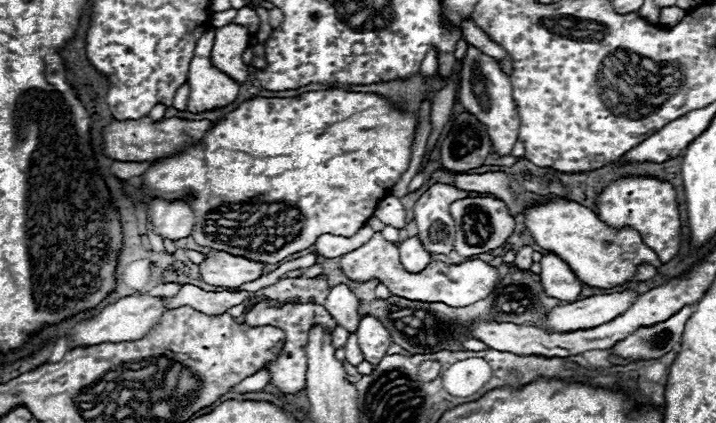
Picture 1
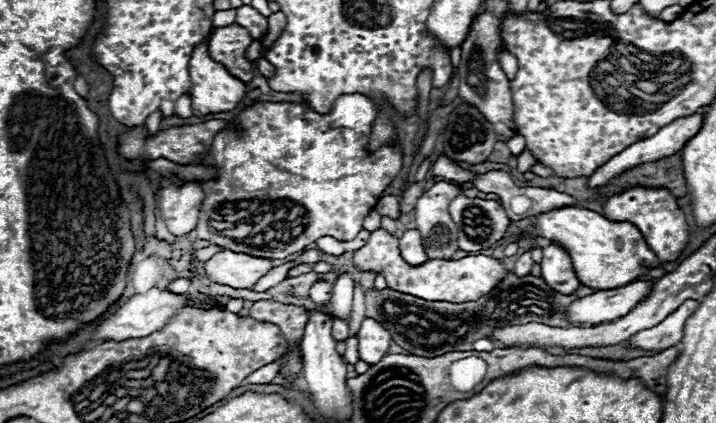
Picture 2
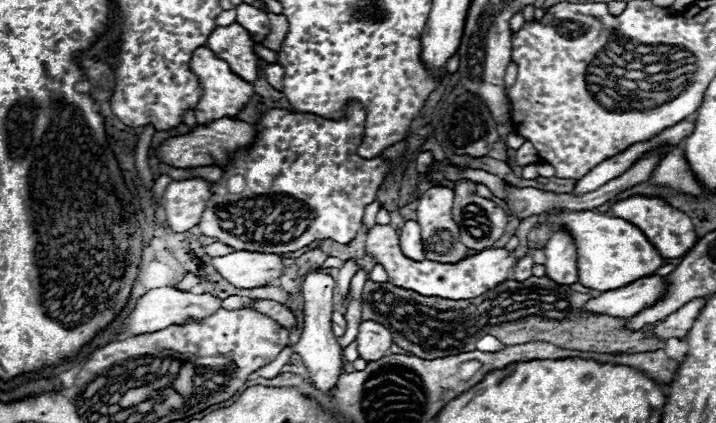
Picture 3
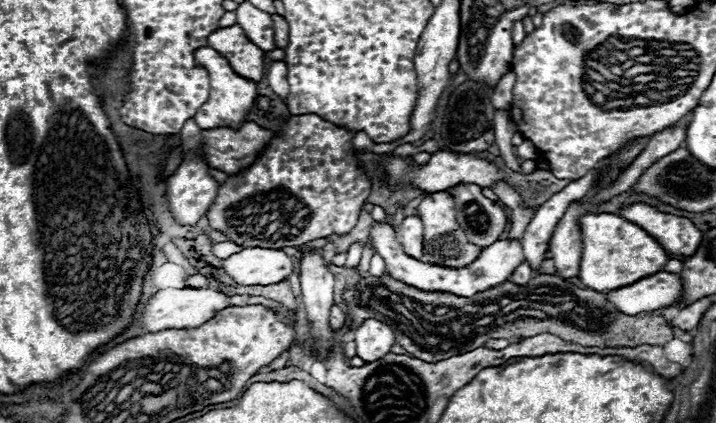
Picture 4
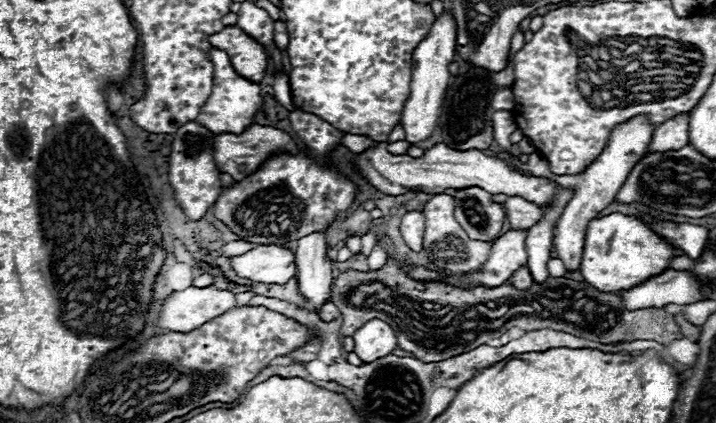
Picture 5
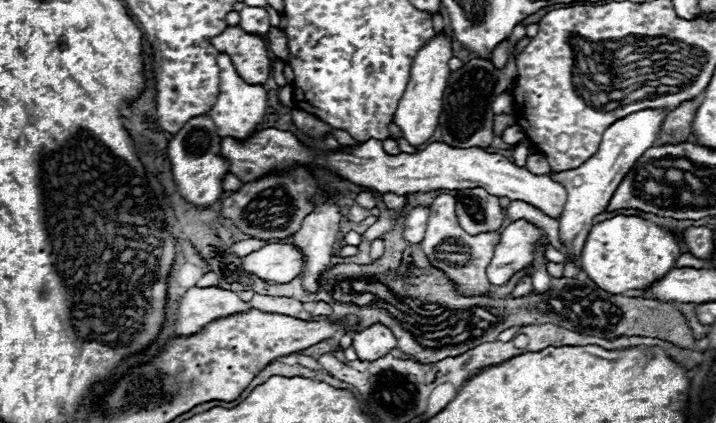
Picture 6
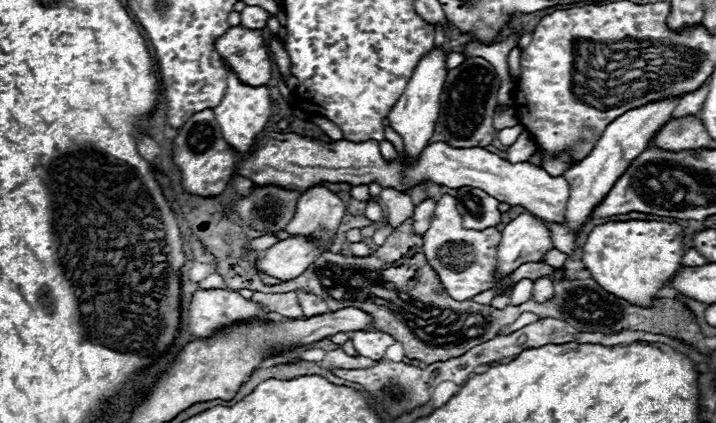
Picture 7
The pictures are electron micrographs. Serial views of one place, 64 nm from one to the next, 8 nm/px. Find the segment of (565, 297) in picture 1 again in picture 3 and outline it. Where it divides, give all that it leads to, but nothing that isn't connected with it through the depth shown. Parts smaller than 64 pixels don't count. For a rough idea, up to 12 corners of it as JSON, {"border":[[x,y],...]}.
{"border":[[568,232],[544,246],[546,276],[560,286],[578,282],[576,246]]}

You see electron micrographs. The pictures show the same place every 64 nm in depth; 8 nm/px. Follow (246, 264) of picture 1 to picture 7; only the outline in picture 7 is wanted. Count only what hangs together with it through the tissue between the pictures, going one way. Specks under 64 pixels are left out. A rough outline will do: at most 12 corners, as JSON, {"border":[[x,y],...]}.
{"border":[[292,236],[260,252],[254,268],[288,282],[320,250]]}

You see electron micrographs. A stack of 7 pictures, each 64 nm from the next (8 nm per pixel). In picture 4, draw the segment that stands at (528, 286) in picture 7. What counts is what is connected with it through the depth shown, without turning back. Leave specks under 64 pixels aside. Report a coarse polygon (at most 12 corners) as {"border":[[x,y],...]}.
{"border":[[524,260],[512,272],[510,282],[526,284],[534,278],[530,264]]}

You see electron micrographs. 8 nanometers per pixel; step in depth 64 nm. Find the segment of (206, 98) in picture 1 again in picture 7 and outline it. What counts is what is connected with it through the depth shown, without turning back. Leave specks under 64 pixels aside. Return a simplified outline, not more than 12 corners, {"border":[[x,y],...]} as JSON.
{"border":[[226,66],[214,108],[222,138],[248,152],[270,116],[266,86],[248,86]]}

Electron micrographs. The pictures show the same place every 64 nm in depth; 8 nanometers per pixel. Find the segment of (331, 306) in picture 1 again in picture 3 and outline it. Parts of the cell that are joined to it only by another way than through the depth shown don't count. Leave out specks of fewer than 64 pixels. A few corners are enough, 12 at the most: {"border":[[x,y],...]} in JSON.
{"border":[[354,260],[340,268],[336,290],[338,302],[346,300],[350,280],[358,270]]}

